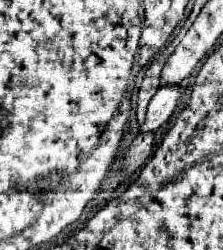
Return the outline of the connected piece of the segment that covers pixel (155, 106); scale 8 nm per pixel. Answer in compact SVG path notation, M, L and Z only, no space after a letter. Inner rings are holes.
M180 85L160 87L148 105L148 115L144 125L140 125L140 131L154 131L162 123L166 123L178 105L178 99L180 99Z

